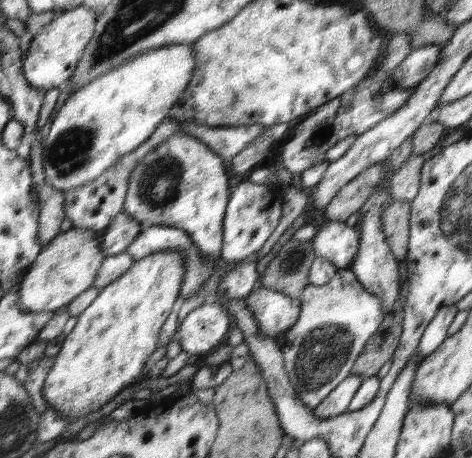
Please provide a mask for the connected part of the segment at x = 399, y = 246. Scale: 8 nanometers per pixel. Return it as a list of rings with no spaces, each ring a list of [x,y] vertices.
[[[392,201],[381,214],[390,252],[398,262],[406,260],[408,252],[408,224],[410,222],[410,201]]]

